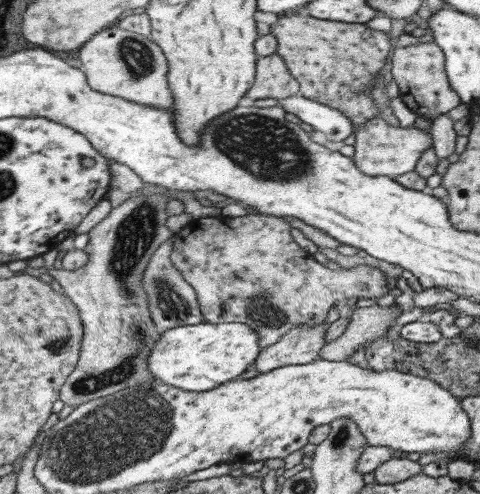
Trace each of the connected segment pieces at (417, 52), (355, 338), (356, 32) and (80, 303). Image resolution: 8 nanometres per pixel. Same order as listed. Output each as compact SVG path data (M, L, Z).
M433 41L395 47L389 58L389 72L399 88L398 97L417 115L433 119L460 103L459 96L449 88L443 53Z
M375 303L353 309L348 326L335 340L320 348L319 358L328 361L347 360L355 350L385 335L389 326L395 326L400 312L401 308L395 303L384 307Z
M291 13L279 14L276 22L271 26L271 32L277 37L279 44L276 53L283 58L290 74L299 81L303 96L340 110L351 121L353 132L359 129L359 125L365 123L367 119L375 115L379 116L380 111L370 95L370 87L373 84L373 76L383 67L391 48L387 32L369 30L363 23L321 20L309 15L301 16Z
M162 187L145 202L122 202L96 224L88 233L88 261L84 268L70 272L55 270L53 276L61 284L63 292L79 307L85 329L80 362L61 390L60 400L64 404L77 408L129 386L158 382L149 370L147 357L162 332L153 320L149 296L143 288L143 275L153 253L176 235L167 226L167 204L171 200L180 200L183 212L190 214L192 220L221 215L220 208L199 204L192 192Z

